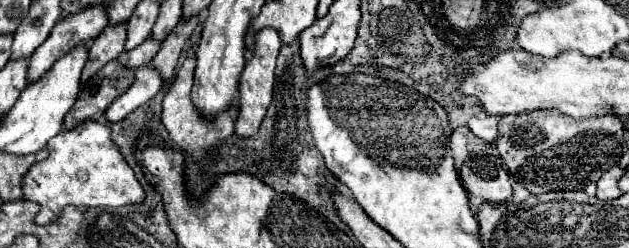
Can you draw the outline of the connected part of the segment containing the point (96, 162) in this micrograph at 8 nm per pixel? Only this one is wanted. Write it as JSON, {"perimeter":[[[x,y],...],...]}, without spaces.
{"perimeter":[[[85,121],[85,125],[61,131],[47,143],[49,155],[47,159],[31,165],[31,169],[23,175],[23,195],[27,201],[39,203],[39,213],[35,217],[37,225],[47,225],[59,217],[63,207],[123,207],[131,203],[141,203],[145,199],[143,187],[133,177],[133,169],[127,165],[119,149],[111,141],[111,129],[101,125],[99,121]]]}

